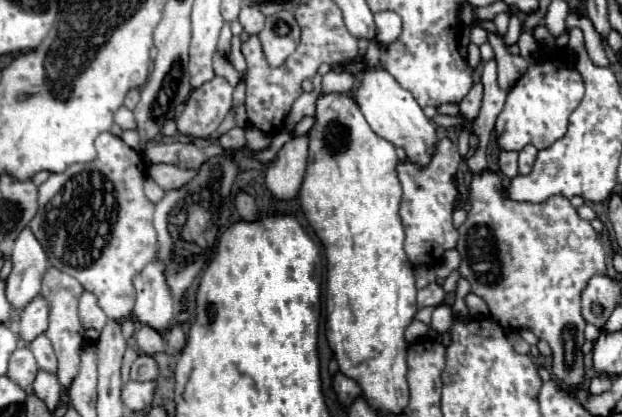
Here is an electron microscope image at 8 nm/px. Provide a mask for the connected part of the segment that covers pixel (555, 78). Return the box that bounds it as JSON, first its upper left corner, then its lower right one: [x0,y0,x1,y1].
[495,61,583,151]

